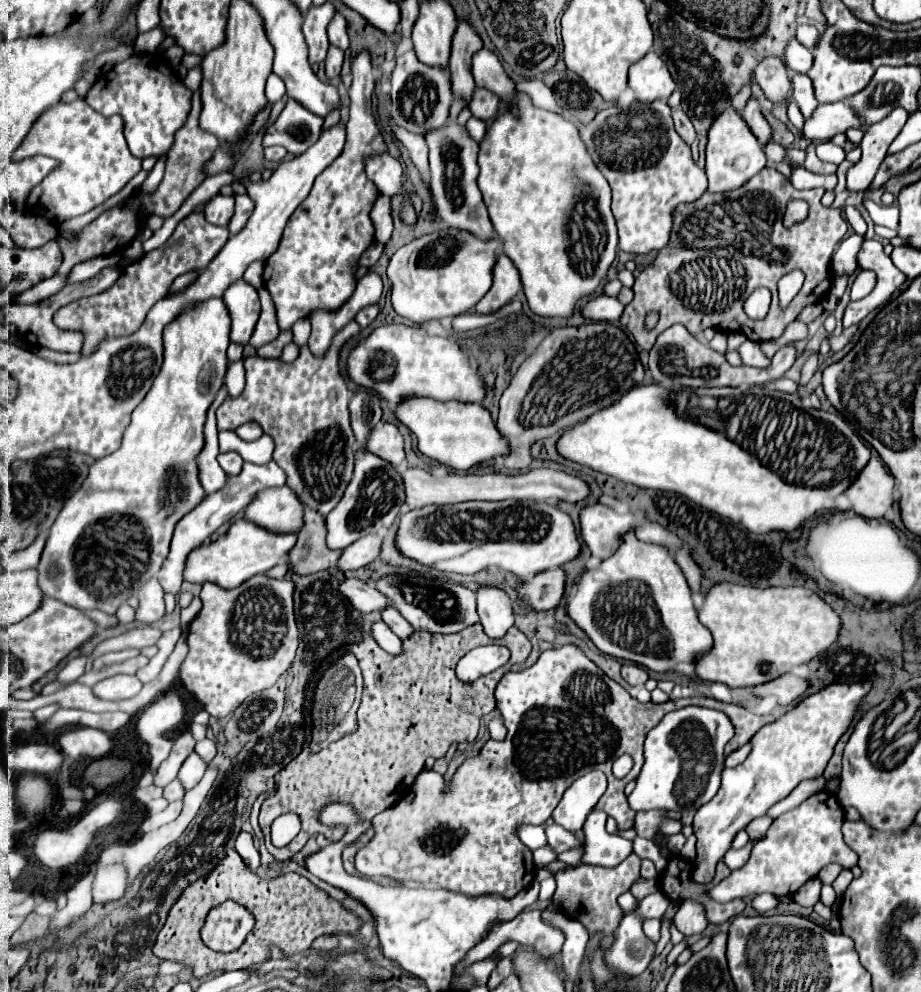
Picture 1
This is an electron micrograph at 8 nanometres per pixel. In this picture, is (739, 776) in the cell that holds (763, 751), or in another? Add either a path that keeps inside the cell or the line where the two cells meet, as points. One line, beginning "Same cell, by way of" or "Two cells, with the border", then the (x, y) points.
Same cell, by way of (756, 768)

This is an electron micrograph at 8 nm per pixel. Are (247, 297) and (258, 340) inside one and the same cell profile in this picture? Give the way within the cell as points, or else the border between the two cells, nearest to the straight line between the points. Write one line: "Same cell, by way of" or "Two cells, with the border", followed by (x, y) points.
Two cells, with the border (249, 343), (250, 339), (252, 338), (252, 335), (254, 334), (254, 329), (261, 313), (261, 303), (259, 300), (257, 290)

